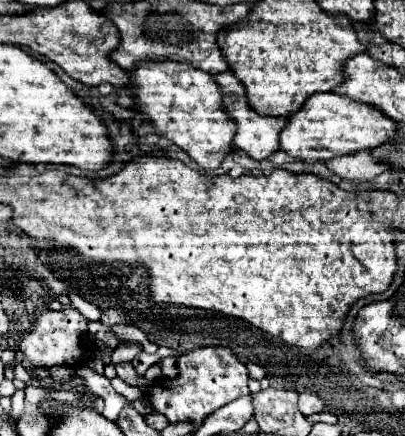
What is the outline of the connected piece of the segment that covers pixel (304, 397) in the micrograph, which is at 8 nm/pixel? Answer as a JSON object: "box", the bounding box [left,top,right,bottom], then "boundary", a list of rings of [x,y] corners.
{"box":[298,393,324,415],"boundary":[[[302,393],[302,395],[300,395],[298,405],[300,405],[300,411],[302,411],[304,415],[310,415],[310,413],[320,413],[320,411],[324,409],[322,399],[320,399],[318,395],[314,395],[314,393]]]}

